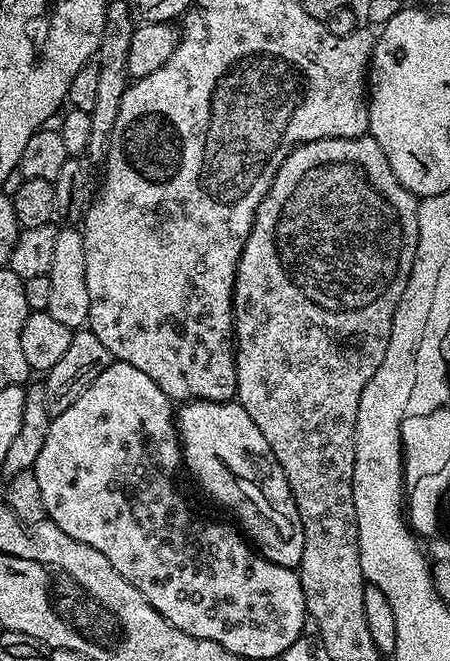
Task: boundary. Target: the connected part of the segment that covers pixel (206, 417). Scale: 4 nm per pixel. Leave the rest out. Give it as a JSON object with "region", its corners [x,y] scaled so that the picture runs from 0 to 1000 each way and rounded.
{"region":[[[420,605],[389,631],[400,657],[404,702],[436,732],[480,762],[491,762],[562,829],[618,856],[664,861],[676,803],[662,766],[636,717],[531,608]]]}

